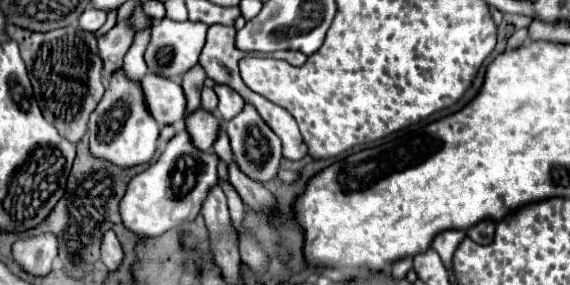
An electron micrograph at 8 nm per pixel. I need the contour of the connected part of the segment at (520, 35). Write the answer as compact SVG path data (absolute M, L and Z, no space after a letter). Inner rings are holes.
M520 29L520 31L516 31L516 33L514 33L514 35L508 39L506 49L508 49L508 51L518 49L518 47L522 47L522 45L526 43L526 39L528 39L528 31L526 31L526 29Z

